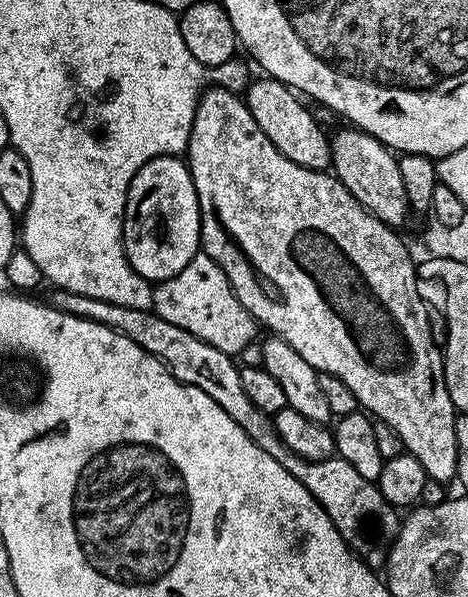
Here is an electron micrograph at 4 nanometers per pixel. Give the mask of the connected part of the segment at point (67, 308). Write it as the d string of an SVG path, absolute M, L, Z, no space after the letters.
M59 288L53 289L51 292L53 294L52 298L50 297L50 305L54 308L58 308L70 316L97 322L110 328L116 334L134 340L134 344L138 344L138 348L145 350L151 358L158 359L178 381L185 382L186 385L194 388L202 388L202 392L206 392L206 396L210 396L210 400L214 400L214 404L218 404L218 408L222 408L226 412L226 416L230 416L230 420L234 420L234 424L238 424L238 428L242 428L242 432L246 432L246 436L250 436L250 440L254 440L254 444L258 444L258 448L262 448L262 452L274 456L274 460L278 460L278 464L282 464L282 468L286 468L286 472L293 474L306 488L306 492L310 492L310 496L314 496L314 500L324 509L326 516L330 516L334 528L338 528L338 532L344 537L344 543L352 549L352 553L356 557L363 558L364 563L373 568L383 567L387 563L388 548L398 536L402 521L401 515L396 515L399 514L397 507L389 504L386 496L382 496L382 492L376 487L375 482L368 482L366 476L362 476L351 464L346 464L346 460L333 456L326 459L325 462L311 462L290 452L290 448L286 448L286 444L282 444L272 423L272 418L266 412L262 412L262 408L258 408L258 404L254 404L250 400L250 396L246 396L246 391L242 388L240 366L233 355L218 352L218 348L214 348L214 344L206 344L202 340L198 340L198 336L194 336L186 328L178 328L178 324L170 324L170 320L162 320L162 316L158 316L153 309L122 308L122 304L110 304L110 300L94 300L94 296L82 296L78 292Z

